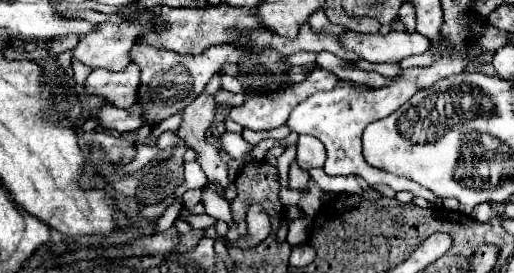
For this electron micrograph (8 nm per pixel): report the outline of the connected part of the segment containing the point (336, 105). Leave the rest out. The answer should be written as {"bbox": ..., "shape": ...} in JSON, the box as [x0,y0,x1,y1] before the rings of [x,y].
{"bbox":[288,47,482,197],"shape":[[[452,47],[451,51],[458,53],[458,56],[447,58],[441,55],[440,60],[433,62],[430,66],[406,68],[396,77],[396,81],[388,87],[380,87],[380,89],[362,93],[362,91],[352,89],[350,83],[340,83],[332,91],[318,91],[314,95],[310,95],[304,103],[294,107],[294,111],[290,113],[290,119],[288,119],[288,127],[300,135],[302,133],[314,135],[324,143],[324,147],[328,151],[324,171],[328,175],[332,175],[332,177],[336,177],[336,175],[358,175],[370,187],[378,187],[384,183],[384,185],[392,187],[394,191],[408,191],[408,193],[414,193],[416,197],[422,197],[424,187],[420,187],[418,183],[414,183],[410,179],[386,175],[384,171],[378,171],[364,161],[364,157],[362,157],[362,131],[368,123],[372,123],[376,119],[384,119],[390,113],[394,113],[398,107],[402,107],[408,99],[412,99],[412,95],[420,87],[432,87],[436,81],[446,79],[448,75],[462,72],[468,63],[466,55],[476,57],[478,53],[482,53],[482,51],[466,51]]]}

